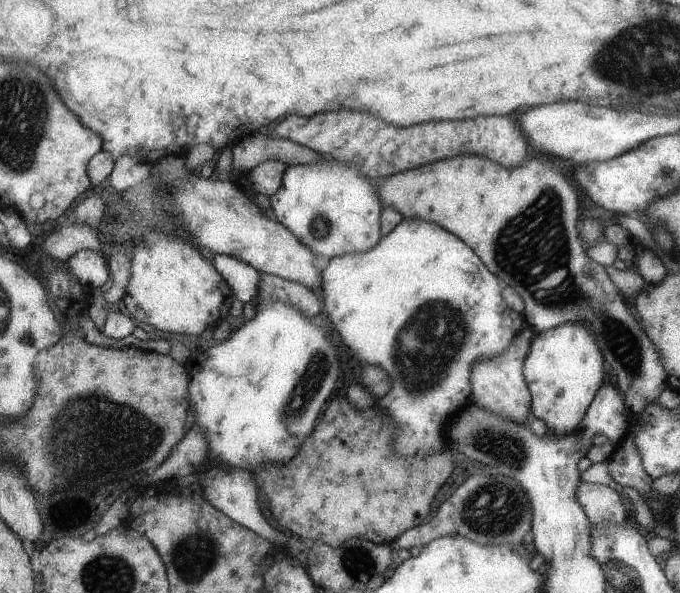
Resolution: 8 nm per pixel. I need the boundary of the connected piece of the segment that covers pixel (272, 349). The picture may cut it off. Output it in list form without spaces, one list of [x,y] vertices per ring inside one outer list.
[[[257,301],[255,304],[255,316],[251,320],[247,320],[241,328],[235,330],[231,337],[225,342],[217,343],[215,346],[205,350],[203,354],[197,356],[197,360],[187,360],[185,370],[189,374],[190,382],[188,383],[188,394],[190,408],[194,410],[194,424],[198,425],[204,433],[208,443],[208,450],[211,456],[203,462],[203,466],[229,466],[234,468],[253,468],[257,462],[261,460],[289,460],[295,452],[297,446],[301,444],[301,436],[305,436],[307,432],[311,432],[315,428],[315,418],[319,414],[319,408],[323,406],[323,402],[329,398],[331,390],[333,390],[333,380],[337,382],[341,366],[339,366],[339,358],[337,350],[333,350],[333,342],[327,336],[327,328],[321,324],[315,324],[311,317],[304,316],[297,308],[291,304],[280,301]]]

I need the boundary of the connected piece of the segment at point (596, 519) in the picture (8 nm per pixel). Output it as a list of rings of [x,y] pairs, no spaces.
[[[581,481],[576,489],[576,500],[592,525],[603,525],[603,521],[613,523],[628,521],[626,501],[615,488]]]

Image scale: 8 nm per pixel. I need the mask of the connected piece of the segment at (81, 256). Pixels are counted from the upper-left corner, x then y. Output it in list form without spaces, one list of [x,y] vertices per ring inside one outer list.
[[[77,250],[66,262],[70,274],[87,287],[99,289],[109,278],[105,260],[97,251]]]

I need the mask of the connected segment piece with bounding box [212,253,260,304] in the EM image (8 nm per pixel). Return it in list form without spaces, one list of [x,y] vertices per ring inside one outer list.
[[[215,253],[214,255],[213,267],[232,288],[234,299],[243,304],[253,302],[259,290],[260,273],[241,259],[222,253]]]

